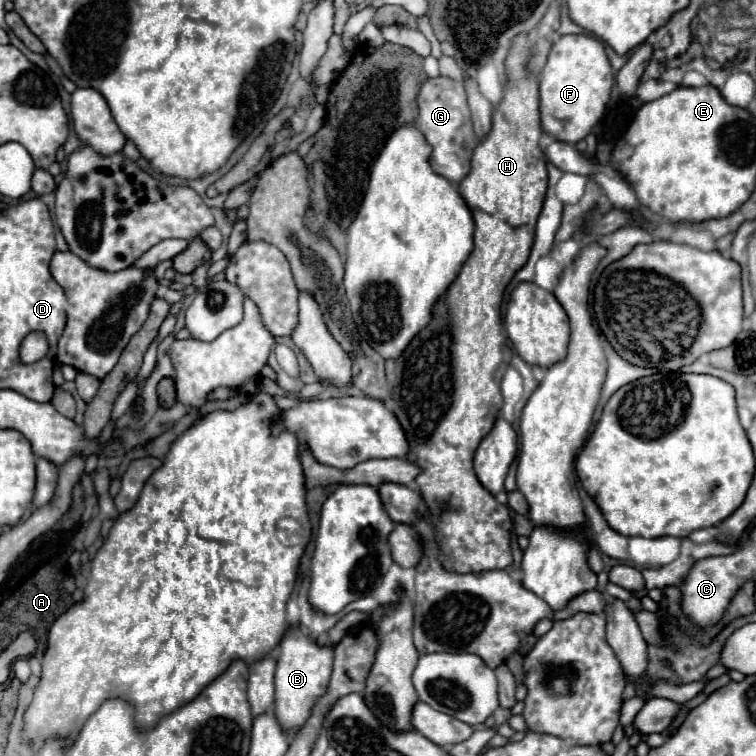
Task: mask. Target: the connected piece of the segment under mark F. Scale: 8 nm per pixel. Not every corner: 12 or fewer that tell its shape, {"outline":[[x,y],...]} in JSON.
{"outline":[[562,35],[540,75],[542,129],[578,143],[614,71],[592,35]]}

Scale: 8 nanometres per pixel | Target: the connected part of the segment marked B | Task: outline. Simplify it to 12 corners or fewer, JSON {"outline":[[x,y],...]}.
{"outline":[[288,629],[274,717],[288,735],[328,689],[334,651]]}

